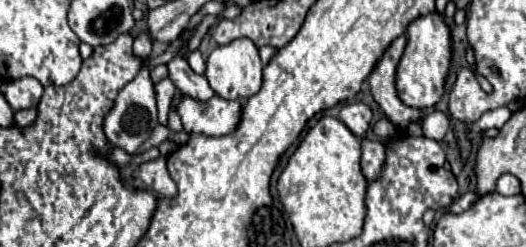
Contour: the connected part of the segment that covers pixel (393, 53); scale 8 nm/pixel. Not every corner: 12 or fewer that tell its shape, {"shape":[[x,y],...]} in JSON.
{"shape":[[398,37],[370,75],[374,101],[406,127],[422,117],[396,93],[396,67],[406,37]]}

